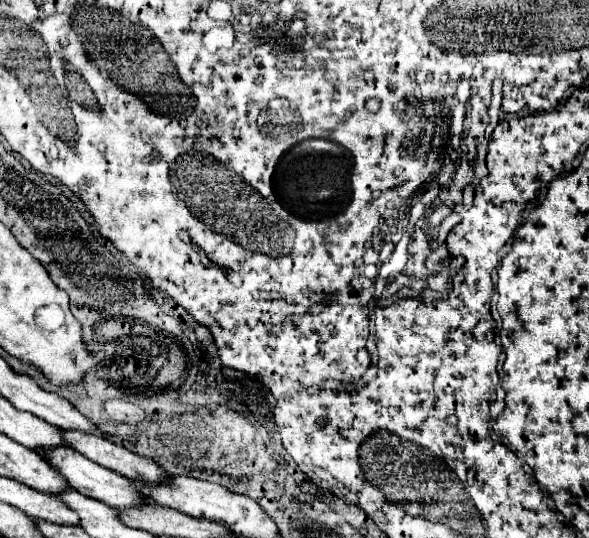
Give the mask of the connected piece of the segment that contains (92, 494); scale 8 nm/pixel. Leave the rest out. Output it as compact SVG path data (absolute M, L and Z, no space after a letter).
M40 448L36 450L44 460L48 460L48 464L66 480L66 484L70 488L74 488L76 492L88 496L88 498L94 498L94 500L100 500L112 508L128 508L128 506L142 506L144 504L144 496L140 494L140 490L124 476L120 476L118 472L112 472L108 468L102 468L98 466L96 462L84 458L80 452L72 450L72 448Z

